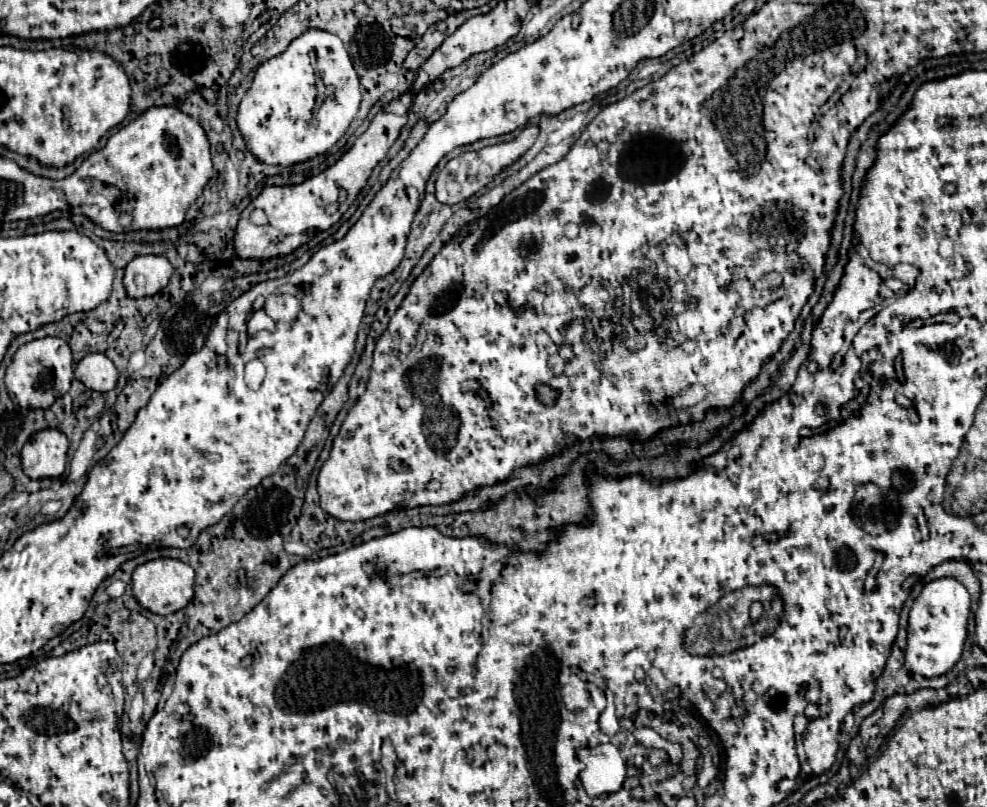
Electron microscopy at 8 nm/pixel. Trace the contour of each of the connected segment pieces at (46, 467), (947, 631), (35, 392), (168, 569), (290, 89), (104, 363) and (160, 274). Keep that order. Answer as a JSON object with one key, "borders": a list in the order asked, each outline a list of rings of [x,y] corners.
{"borders":[[[[43,429],[35,433],[21,451],[23,471],[31,479],[61,477],[67,465],[69,441],[59,429]]],[[[935,579],[923,587],[921,595],[915,599],[909,613],[905,649],[907,671],[923,677],[939,677],[959,661],[963,643],[967,639],[969,607],[969,593],[957,579]]],[[[45,337],[25,347],[13,355],[11,365],[7,367],[5,385],[13,403],[21,409],[49,409],[55,399],[63,397],[73,381],[73,357],[69,345],[61,337]]],[[[155,559],[145,565],[139,565],[133,571],[133,595],[141,607],[157,615],[171,615],[183,609],[195,595],[195,571],[177,559]]],[[[319,29],[297,37],[285,53],[265,61],[241,99],[237,127],[257,161],[289,167],[327,153],[349,129],[361,103],[359,77],[341,39]]],[[[89,353],[79,361],[79,365],[75,369],[75,377],[87,389],[97,391],[97,393],[107,393],[117,385],[119,371],[117,371],[115,363],[107,355]]],[[[155,255],[135,257],[125,267],[123,287],[131,299],[153,297],[161,293],[171,273],[173,273],[173,267],[165,257],[155,257]]]]}

